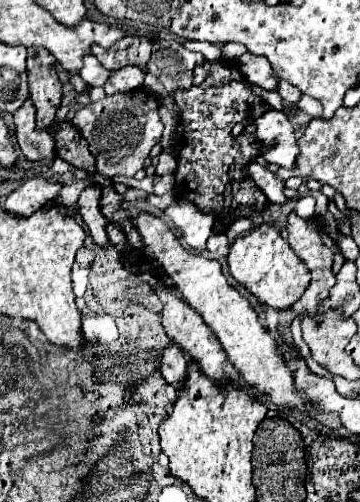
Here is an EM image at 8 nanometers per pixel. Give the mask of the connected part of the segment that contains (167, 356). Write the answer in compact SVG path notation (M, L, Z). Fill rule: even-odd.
M170 344L170 346L162 348L160 372L162 372L162 376L166 378L168 384L172 384L174 388L182 386L186 366L188 366L188 360L186 360L186 356L184 356L184 352L178 344Z

